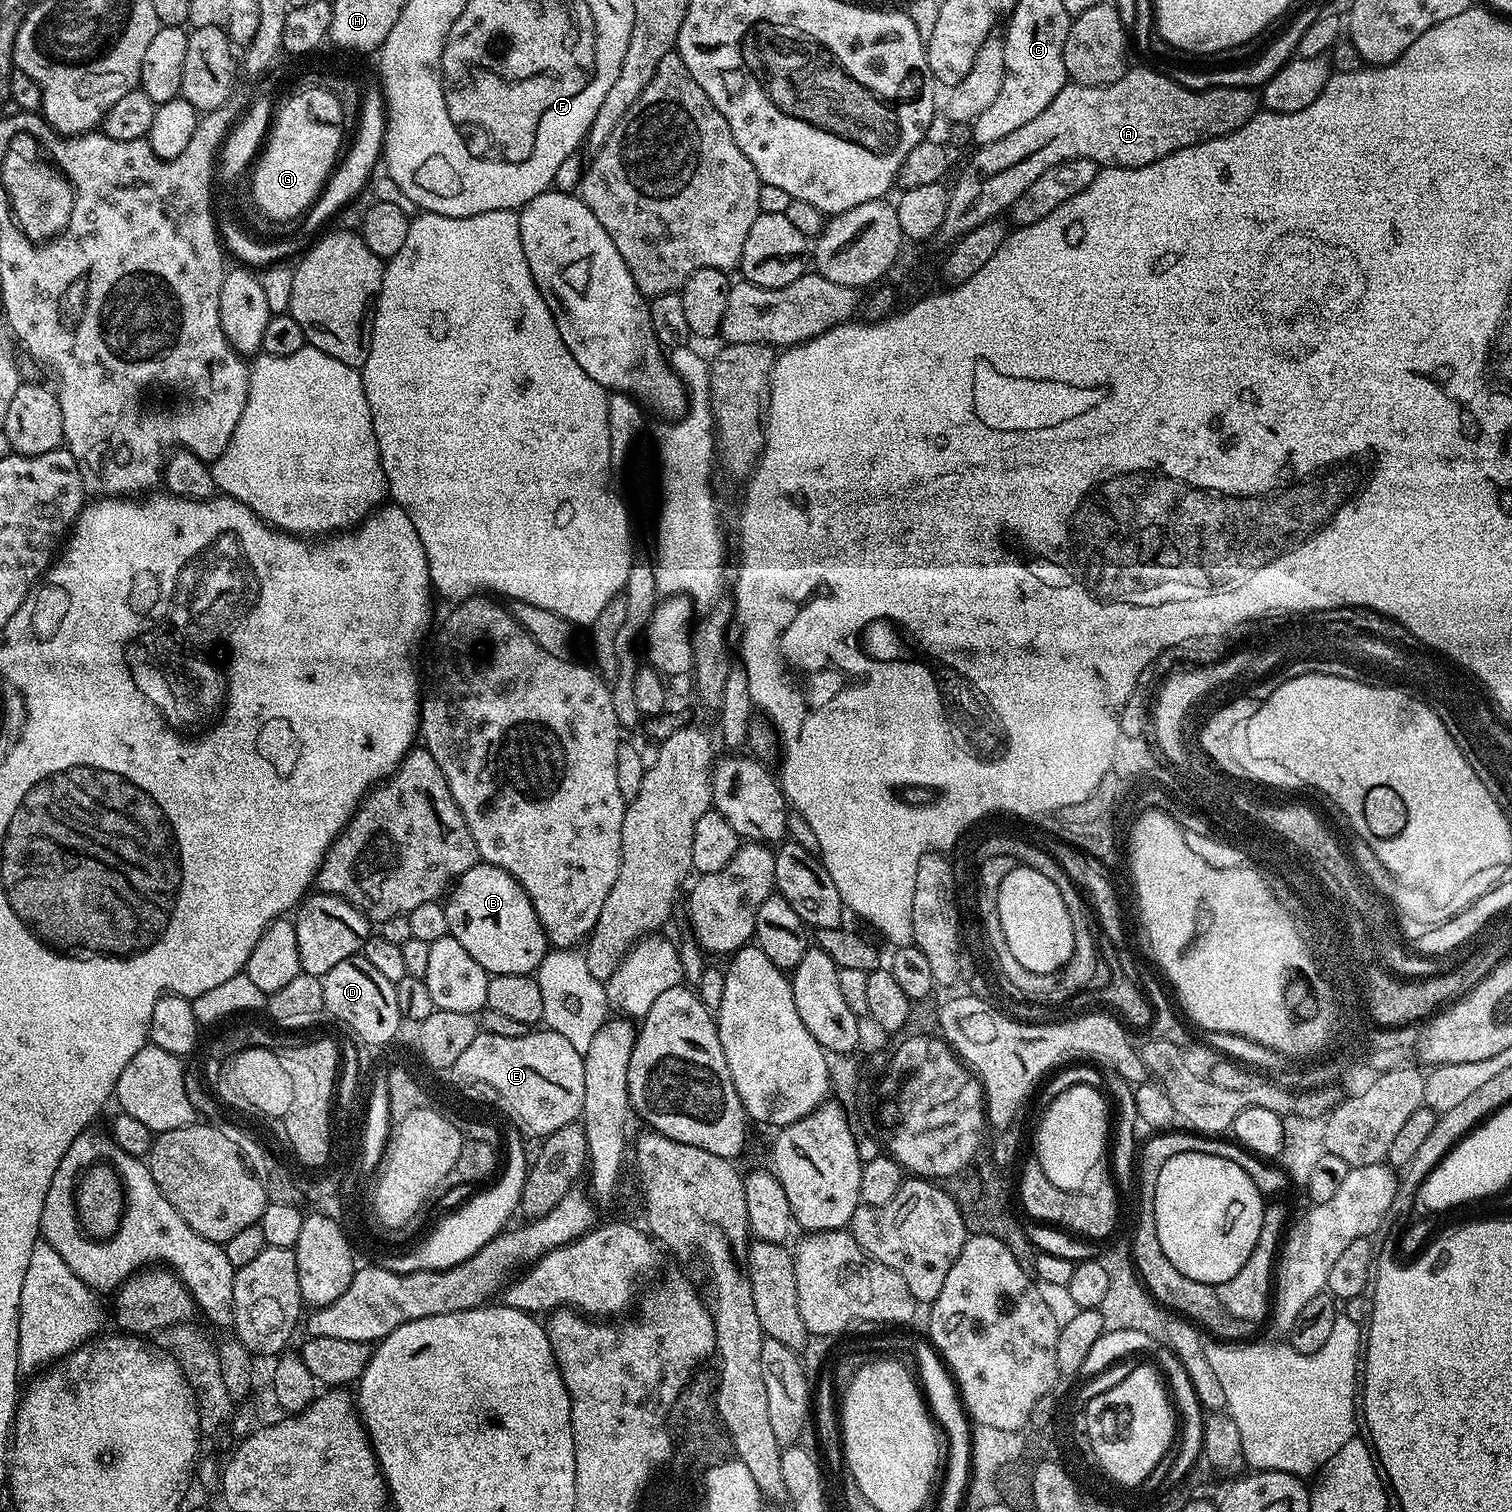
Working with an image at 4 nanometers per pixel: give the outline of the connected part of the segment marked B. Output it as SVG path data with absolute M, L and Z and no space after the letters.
M477 862L470 870L461 874L460 879L452 885L444 904L448 935L452 936L475 958L489 974L522 974L527 976L535 973L540 967L542 958L550 950L548 936L540 925L538 914L526 890L520 888L519 882L506 870L493 864Z

